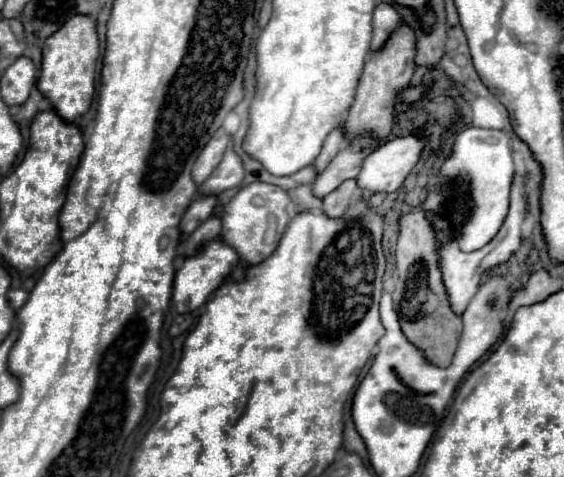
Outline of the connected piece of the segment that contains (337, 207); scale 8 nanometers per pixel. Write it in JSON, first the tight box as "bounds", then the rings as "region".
{"bounds":[322,180,358,218],"region":[[[348,180],[348,182],[342,182],[332,194],[328,194],[324,198],[324,206],[322,210],[330,216],[330,218],[340,218],[346,210],[346,206],[352,202],[352,198],[356,196],[358,192],[358,186],[356,186],[356,180]]]}

